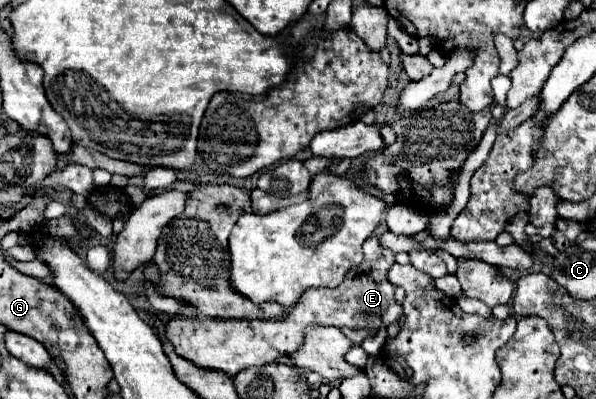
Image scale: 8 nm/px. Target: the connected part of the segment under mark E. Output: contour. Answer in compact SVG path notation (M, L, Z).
M364 245L364 261L360 267L348 271L346 279L336 289L308 289L300 297L300 305L290 309L290 315L280 321L224 321L224 319L186 319L178 317L166 325L166 339L174 351L196 367L222 371L234 377L242 369L274 363L300 347L304 329L310 325L336 325L336 327L388 327L402 315L402 305L394 299L394 285L386 273L394 265L394 253L378 245Z

